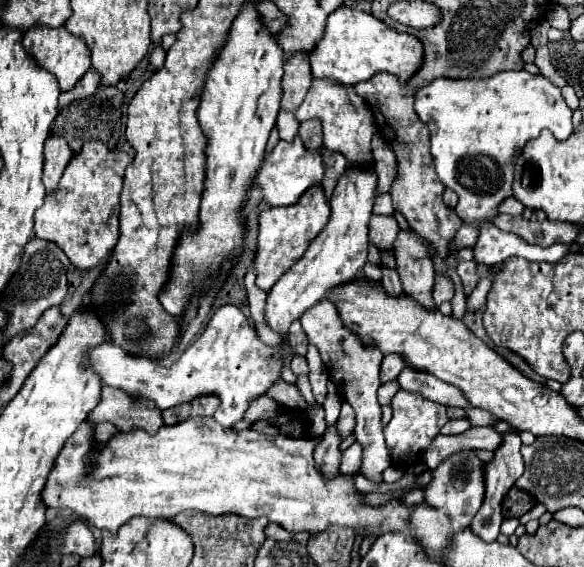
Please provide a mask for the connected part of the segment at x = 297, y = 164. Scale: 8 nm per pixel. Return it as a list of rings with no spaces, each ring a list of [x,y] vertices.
[[[295,137],[291,143],[287,141],[279,141],[279,145],[265,155],[263,165],[255,177],[255,187],[261,187],[265,193],[265,201],[271,207],[287,207],[287,205],[295,205],[301,195],[313,187],[313,185],[321,185],[323,177],[325,177],[325,167],[323,167],[323,155],[321,149],[309,151],[305,153],[305,145],[301,143],[299,137]]]

